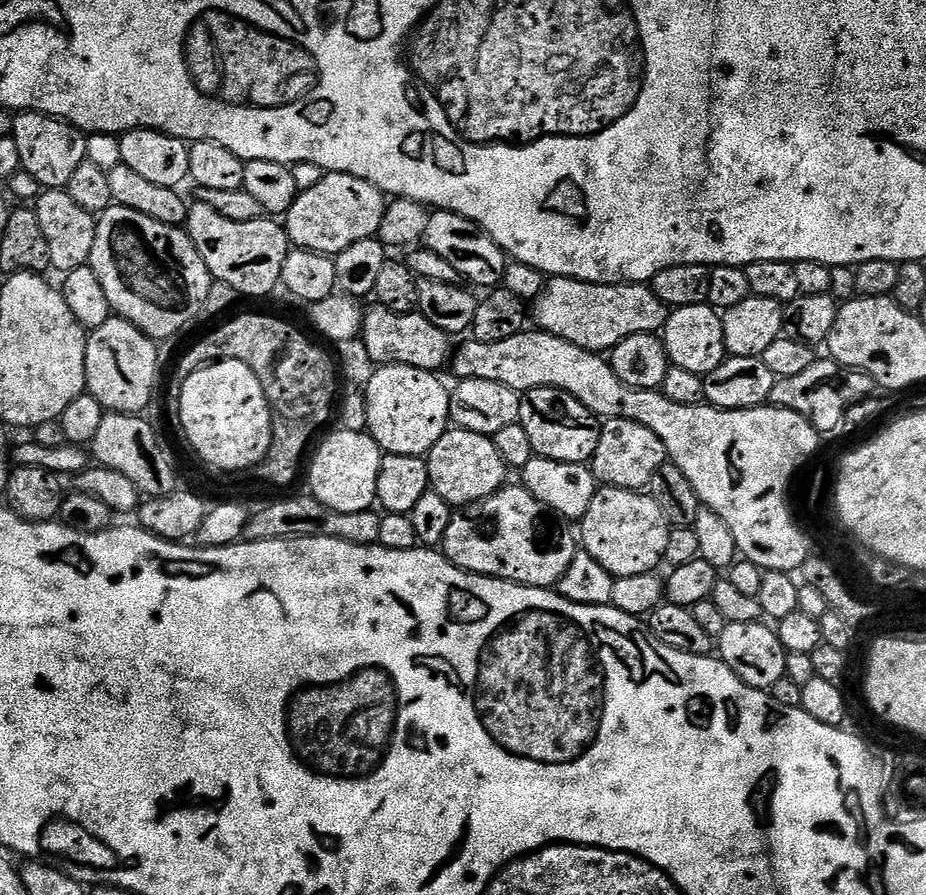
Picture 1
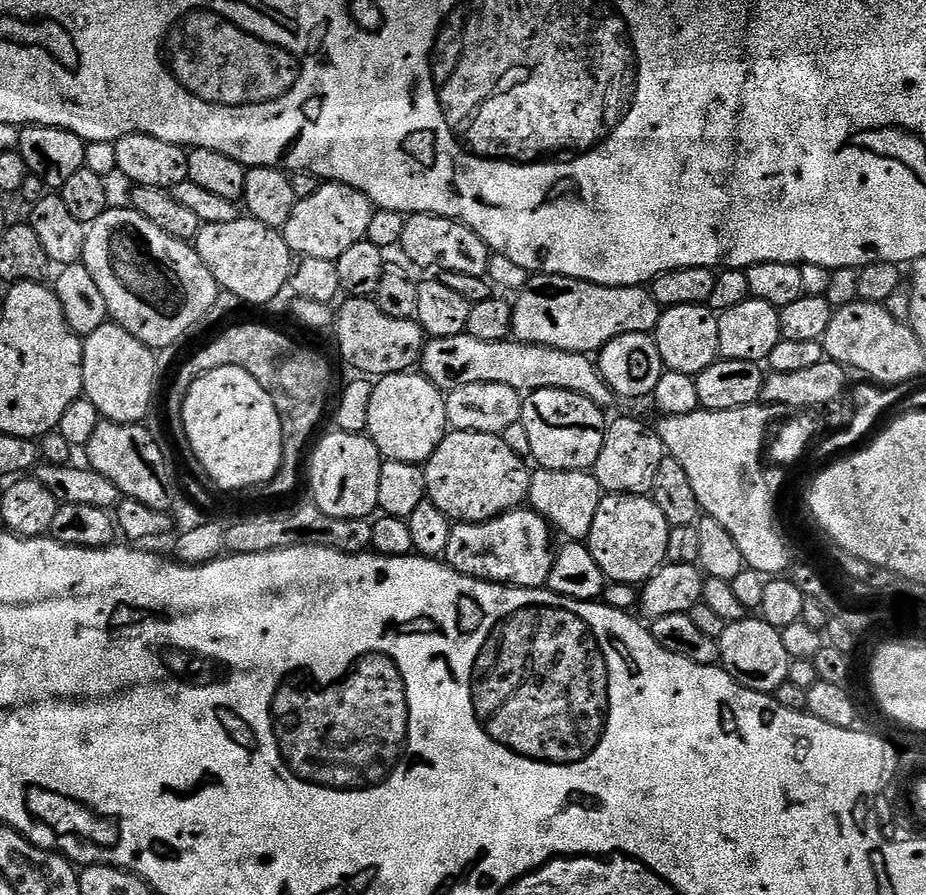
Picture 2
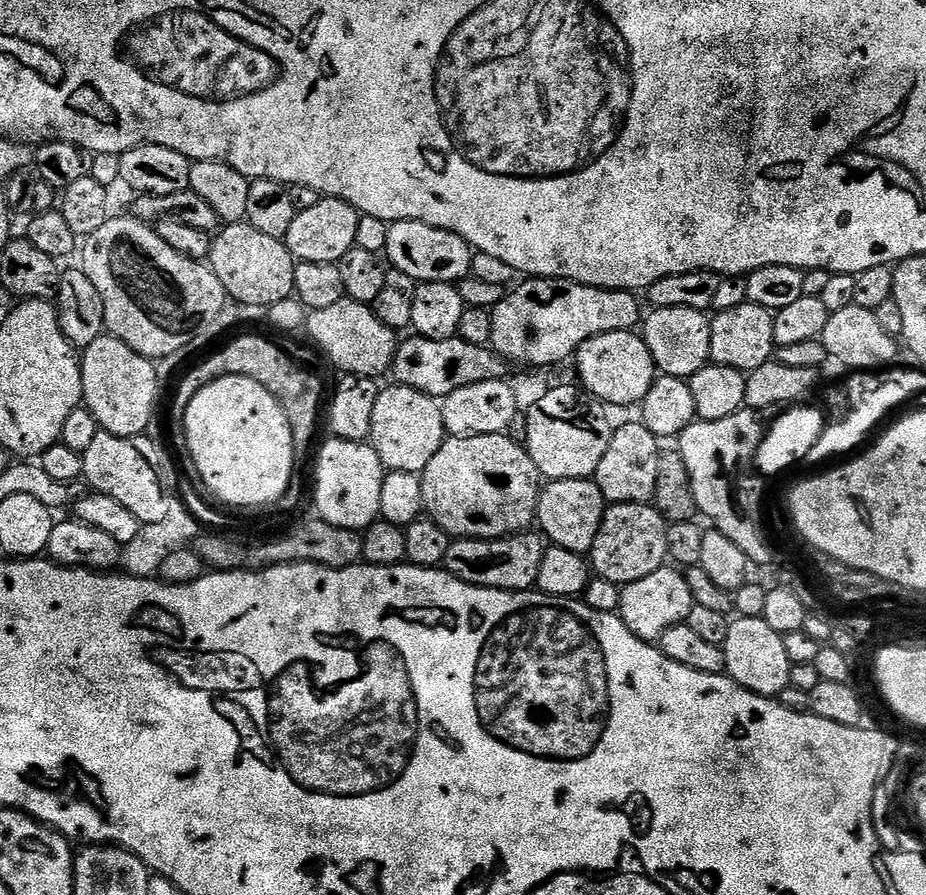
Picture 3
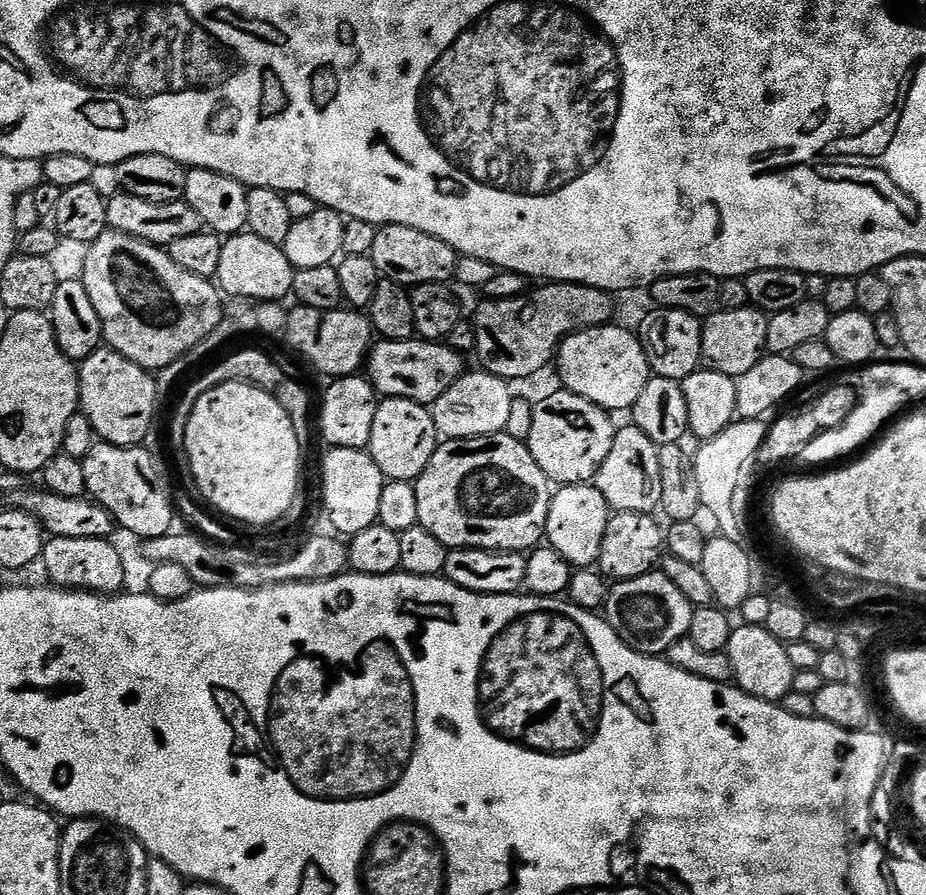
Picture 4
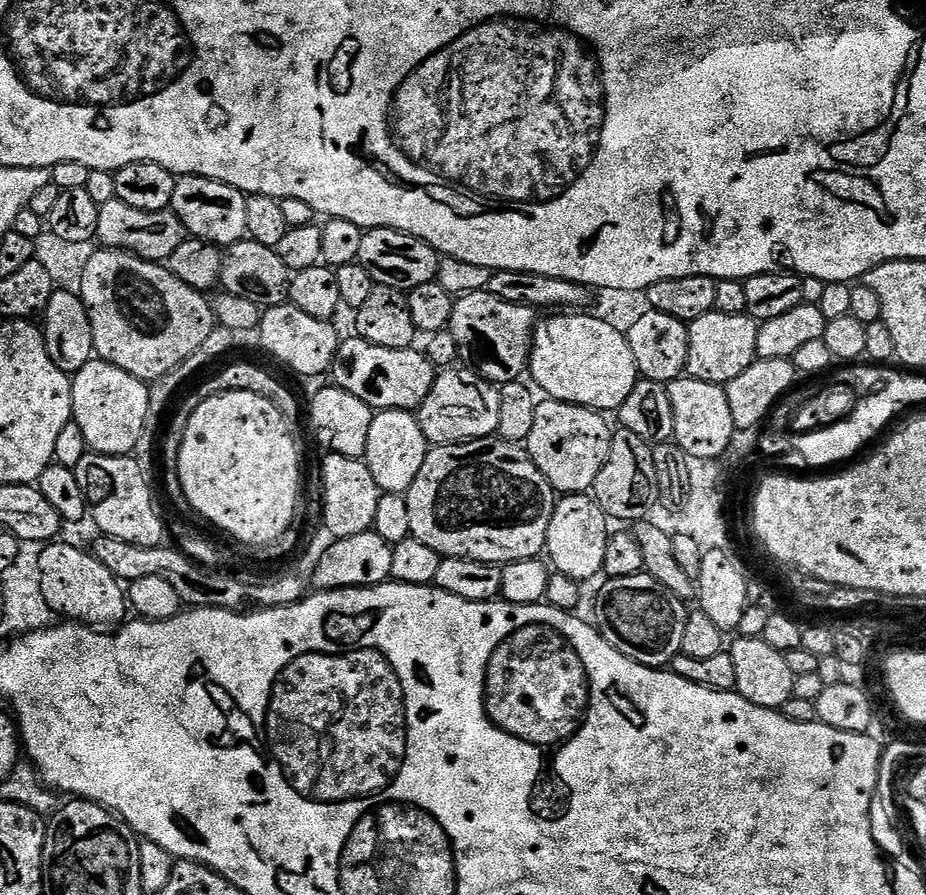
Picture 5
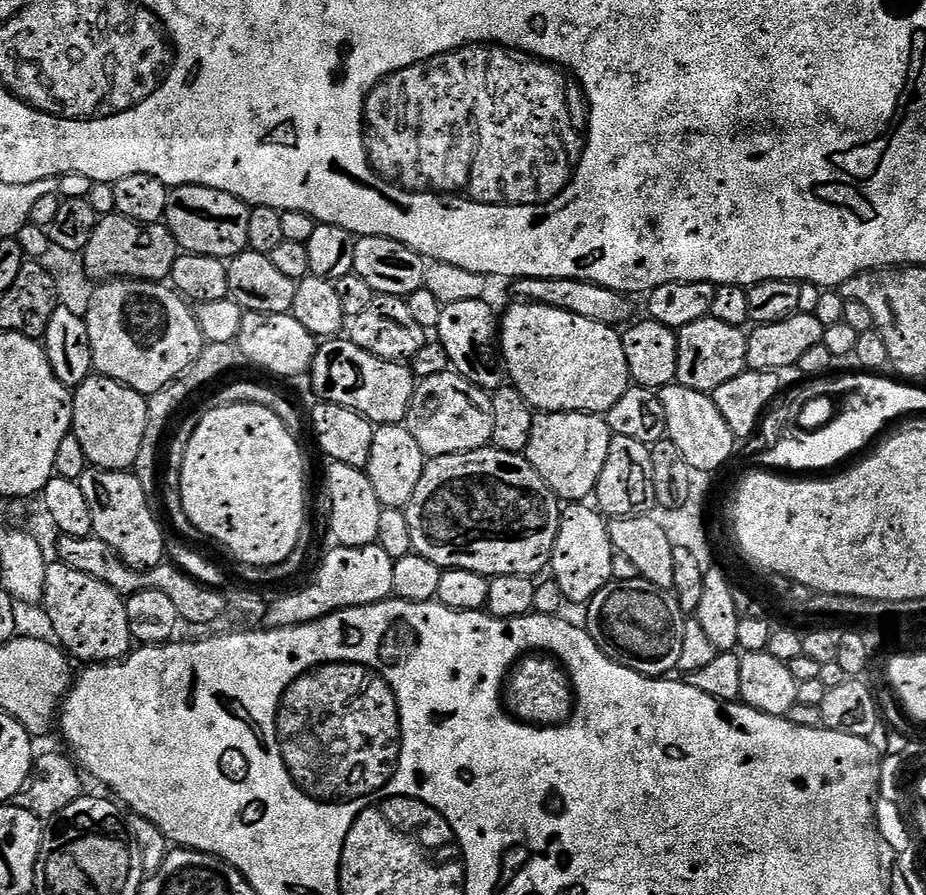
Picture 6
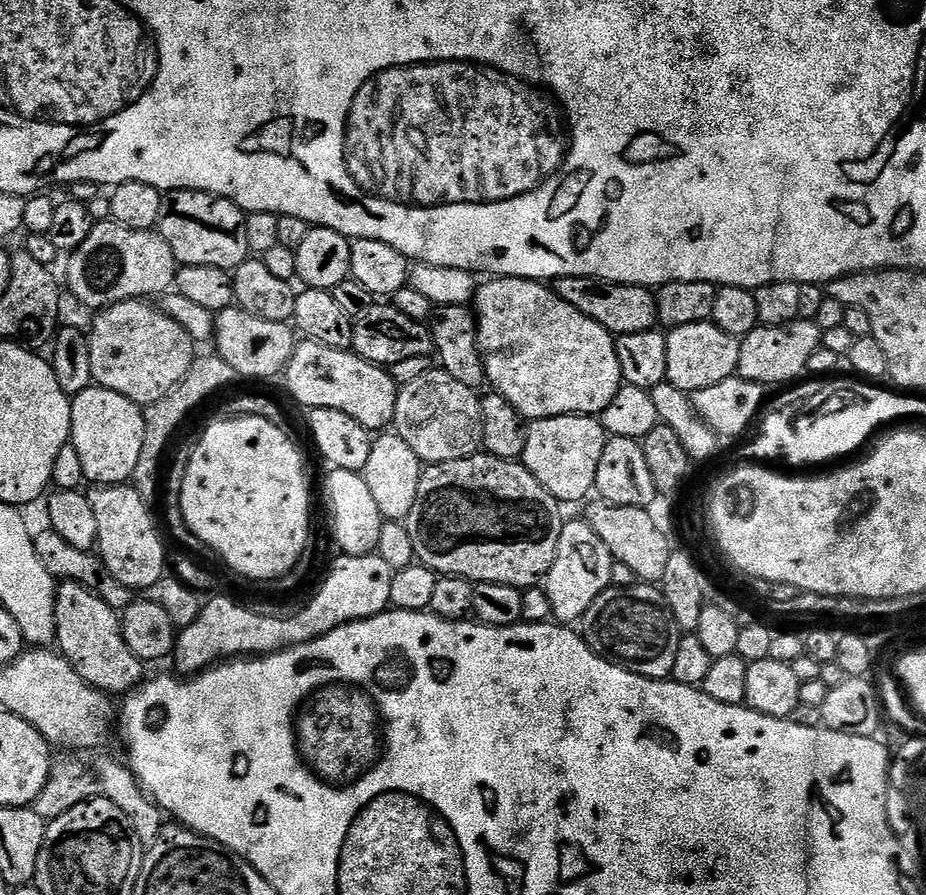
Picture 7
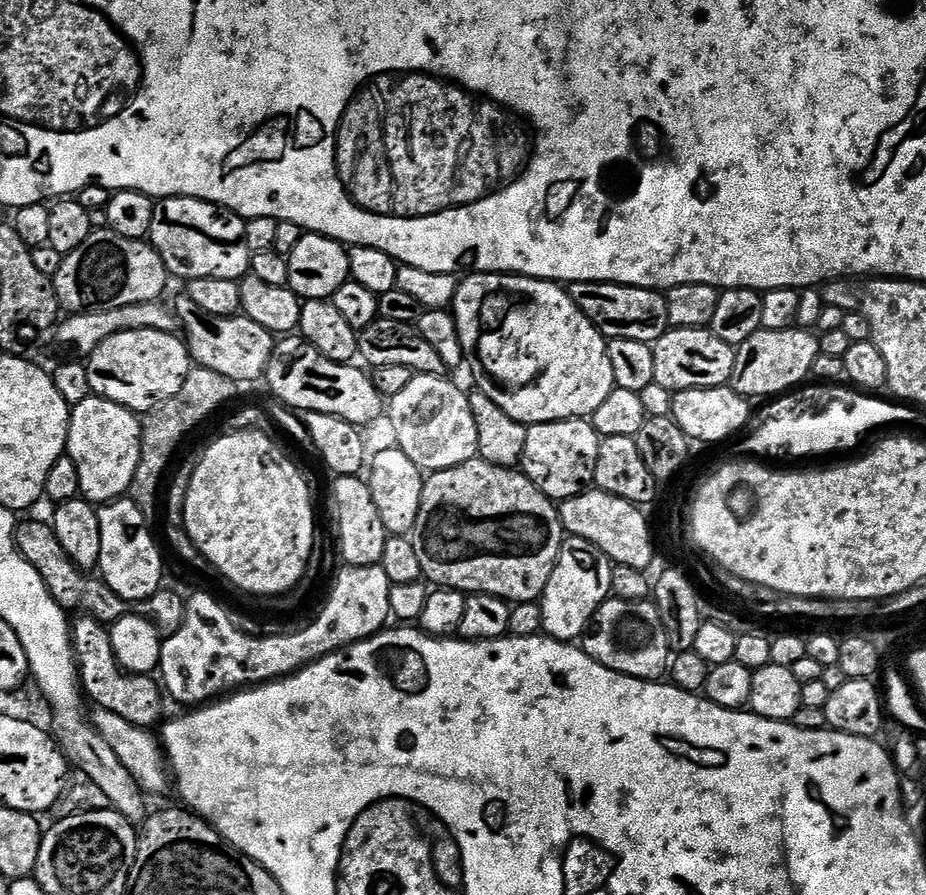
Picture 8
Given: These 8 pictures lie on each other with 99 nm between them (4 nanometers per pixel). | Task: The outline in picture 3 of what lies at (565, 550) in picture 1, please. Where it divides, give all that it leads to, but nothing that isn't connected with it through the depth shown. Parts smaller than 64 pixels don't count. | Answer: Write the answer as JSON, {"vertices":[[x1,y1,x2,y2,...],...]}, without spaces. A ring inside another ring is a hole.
{"vertices":[[517,534,497,540,453,539,452,545,446,550,443,571,479,588,497,588,503,592,527,592,535,589,538,566,542,564,546,544,539,535,532,535]]}

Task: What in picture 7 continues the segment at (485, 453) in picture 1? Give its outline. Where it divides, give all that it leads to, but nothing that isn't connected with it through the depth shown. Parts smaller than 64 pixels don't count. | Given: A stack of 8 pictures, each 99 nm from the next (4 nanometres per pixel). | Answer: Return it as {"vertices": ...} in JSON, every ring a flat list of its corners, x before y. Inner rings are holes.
{"vertices":[[477,454,441,464,427,465,420,473,418,498,414,498,414,510,410,510,406,523,410,530,410,538,414,542,414,554,417,561,430,570,434,570,440,576,457,576,463,580,472,581,473,585,498,582,502,586,514,586,523,590,537,587,547,577,548,571,551,570,552,564,556,561,558,538,562,538,562,526,566,523,566,516,563,516,560,511,562,511,560,501,552,497,546,490,546,486,542,486,542,482,538,482,538,478,534,478,534,474,530,474,530,470,526,470,523,462,503,460,487,454]]}

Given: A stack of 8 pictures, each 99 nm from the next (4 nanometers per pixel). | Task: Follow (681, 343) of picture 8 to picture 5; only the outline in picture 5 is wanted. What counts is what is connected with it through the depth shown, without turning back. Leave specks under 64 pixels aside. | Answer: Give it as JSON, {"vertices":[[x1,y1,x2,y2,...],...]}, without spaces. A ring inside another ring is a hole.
{"vertices":[[714,311,702,314,702,318,694,318,688,324,690,354,686,356,687,375,702,382,725,386,734,382,738,374,750,370,750,366,758,359,756,351,759,329,759,323,747,314,722,314]]}

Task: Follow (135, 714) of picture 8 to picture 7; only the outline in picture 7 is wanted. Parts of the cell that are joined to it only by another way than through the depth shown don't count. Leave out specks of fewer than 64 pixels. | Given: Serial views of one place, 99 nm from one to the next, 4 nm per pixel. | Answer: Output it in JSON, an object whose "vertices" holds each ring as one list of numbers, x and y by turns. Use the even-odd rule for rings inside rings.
{"vertices":[[65,580,57,591,55,647,91,688,112,698,123,698,136,691,146,679,145,661,139,660,134,650,126,646,120,618,117,609,106,606,96,592,83,588,78,582]]}

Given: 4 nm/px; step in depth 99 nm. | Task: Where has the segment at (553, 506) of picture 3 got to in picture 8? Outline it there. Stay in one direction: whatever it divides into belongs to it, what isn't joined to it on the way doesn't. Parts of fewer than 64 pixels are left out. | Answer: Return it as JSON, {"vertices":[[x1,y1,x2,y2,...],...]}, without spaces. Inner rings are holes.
{"vertices":[[568,536,560,547,554,574,550,574,550,582,546,582,544,595,538,601,544,623,543,635,565,642,579,641,598,606,612,596,613,567,612,561,598,550,598,546,586,542,586,538]]}

